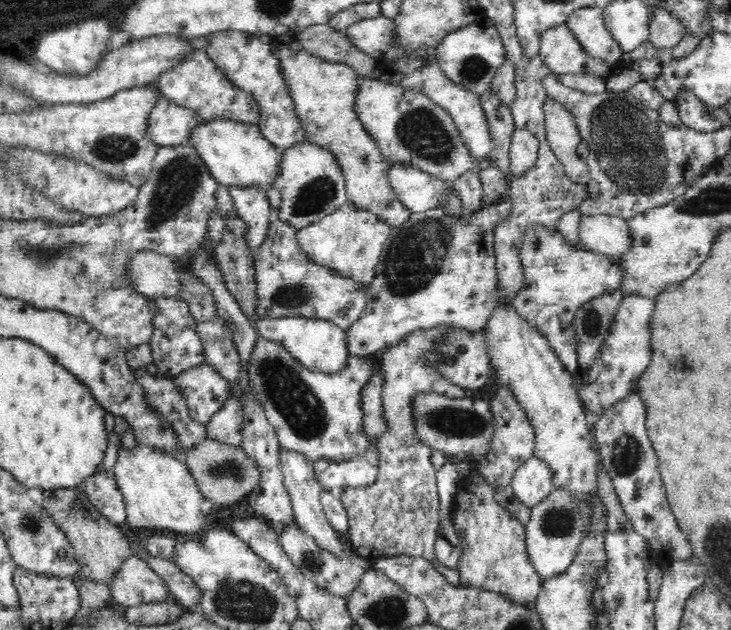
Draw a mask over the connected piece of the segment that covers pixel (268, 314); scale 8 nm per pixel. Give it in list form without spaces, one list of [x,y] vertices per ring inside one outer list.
[[[273,218],[266,231],[266,240],[256,250],[254,319],[304,318],[330,319],[346,330],[361,318],[366,308],[366,290],[334,271],[314,264],[302,253],[296,241],[296,229],[278,218]]]

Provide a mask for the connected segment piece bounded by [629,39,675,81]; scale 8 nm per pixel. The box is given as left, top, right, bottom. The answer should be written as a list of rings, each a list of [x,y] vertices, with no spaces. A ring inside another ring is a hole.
[[[649,39],[644,40],[629,52],[632,59],[630,67],[636,68],[642,74],[642,80],[650,81],[658,76],[666,63],[675,59],[672,50],[673,48],[657,48]]]

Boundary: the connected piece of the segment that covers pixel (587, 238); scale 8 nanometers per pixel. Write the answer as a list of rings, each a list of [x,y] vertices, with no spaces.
[[[581,214],[577,224],[579,244],[589,252],[616,258],[630,246],[626,218],[611,214]]]

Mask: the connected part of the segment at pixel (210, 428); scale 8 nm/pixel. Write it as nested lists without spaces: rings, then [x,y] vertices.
[[[233,399],[228,400],[226,408],[220,410],[210,424],[206,424],[207,438],[211,438],[228,446],[241,448],[244,439],[243,413],[239,404]]]

